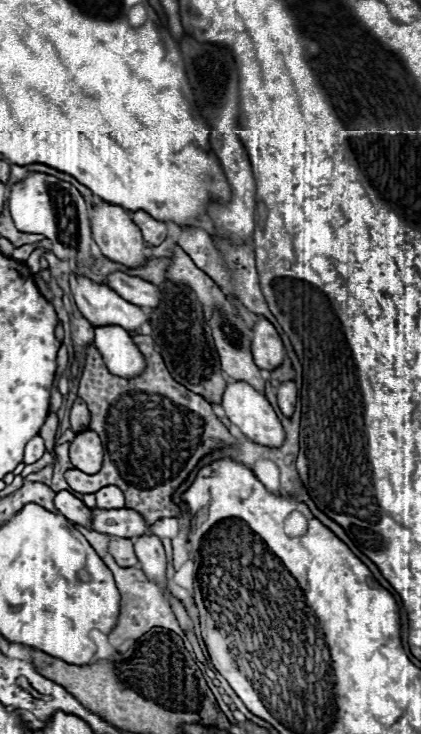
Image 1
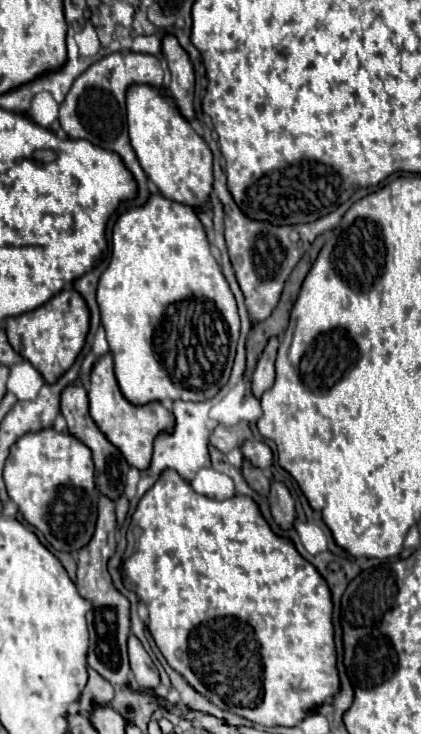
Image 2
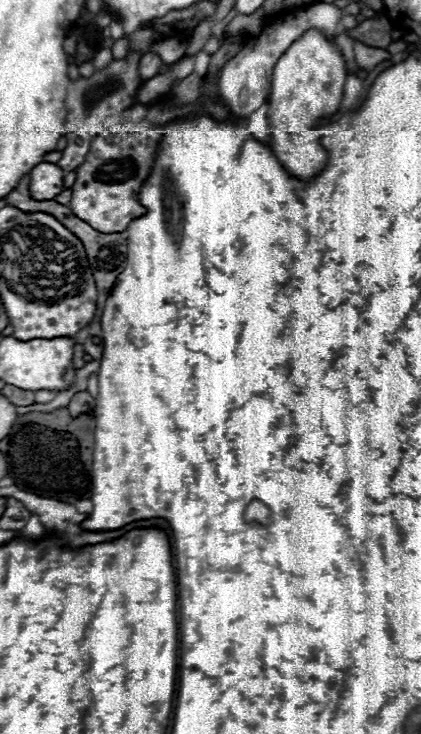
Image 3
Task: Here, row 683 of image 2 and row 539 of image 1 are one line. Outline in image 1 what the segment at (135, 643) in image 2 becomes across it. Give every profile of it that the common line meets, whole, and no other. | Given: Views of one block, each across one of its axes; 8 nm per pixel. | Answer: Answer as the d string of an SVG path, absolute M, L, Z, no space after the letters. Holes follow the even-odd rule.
M138 536L134 542L134 552L142 564L142 570L146 572L146 576L150 576L150 580L158 582L162 588L166 586L166 556L164 556L164 548L158 536Z

